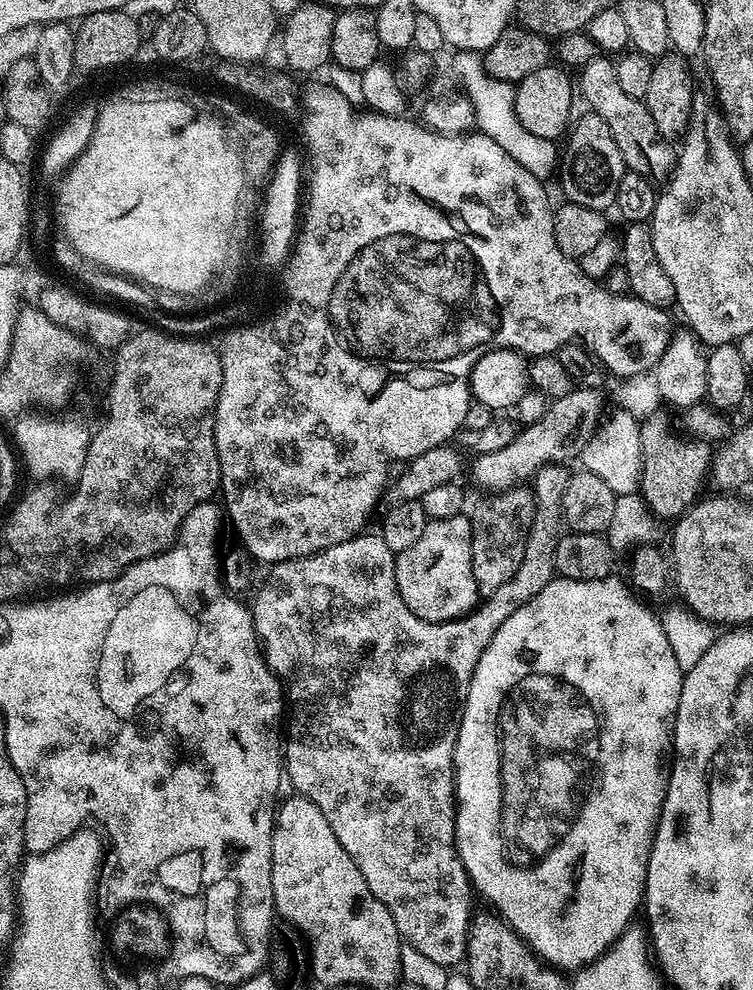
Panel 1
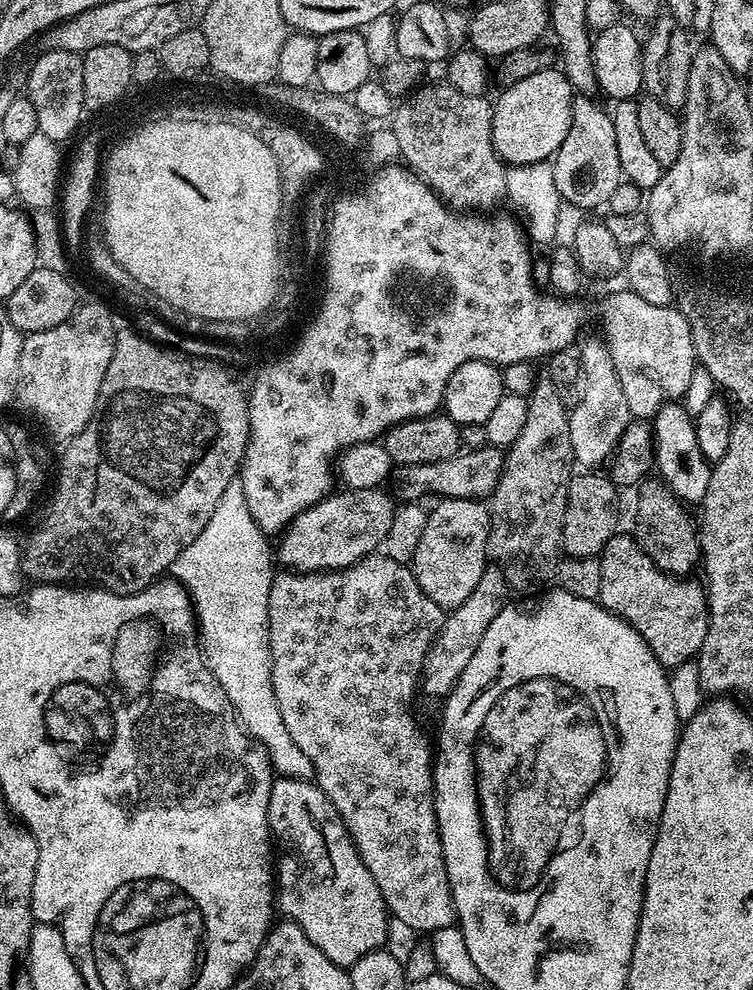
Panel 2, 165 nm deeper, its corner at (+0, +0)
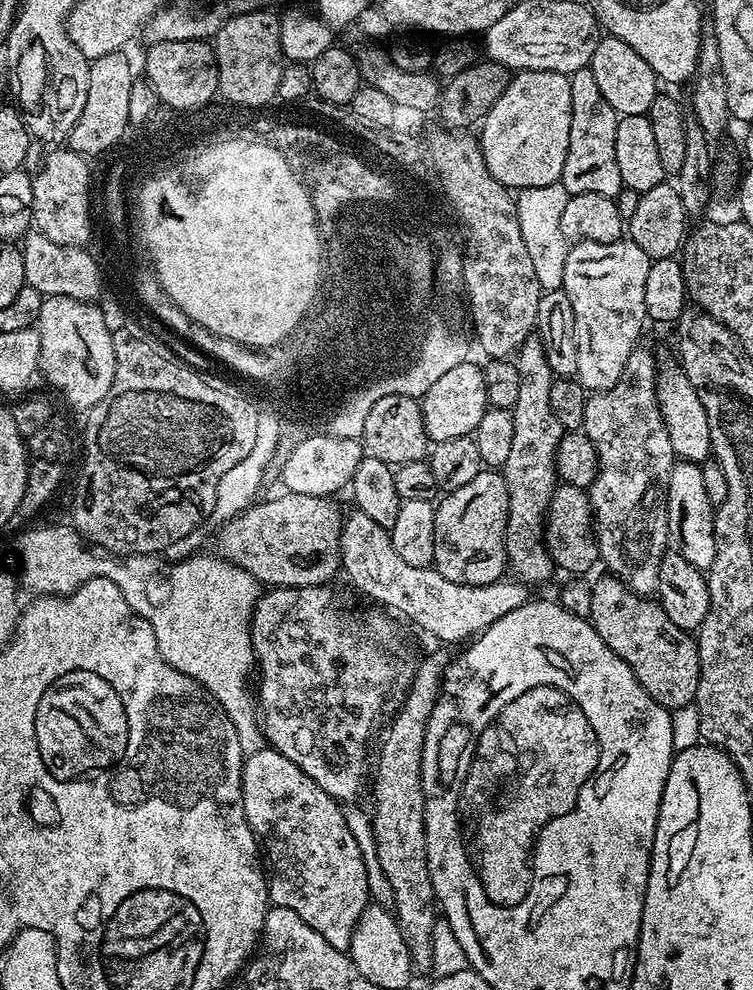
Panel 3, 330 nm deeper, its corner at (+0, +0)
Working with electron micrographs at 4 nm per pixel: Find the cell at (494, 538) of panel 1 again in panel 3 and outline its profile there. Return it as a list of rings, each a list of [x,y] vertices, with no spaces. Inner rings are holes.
[[[432,652],[425,660],[423,657],[417,663],[412,685],[404,696],[404,703],[395,709],[396,717],[380,744],[380,757],[374,760],[376,809],[372,812],[372,836],[376,839],[376,860],[392,891],[391,907],[396,919],[400,921],[413,969],[424,974],[431,973],[431,931],[438,912],[426,862],[422,746],[426,738],[426,726],[430,722],[436,700],[440,697],[444,672],[449,663],[450,656],[444,652]]]

